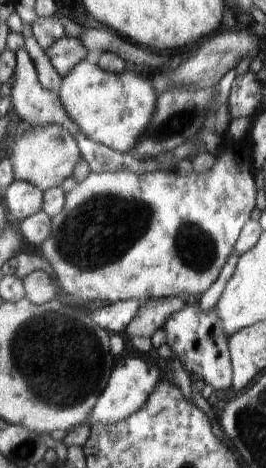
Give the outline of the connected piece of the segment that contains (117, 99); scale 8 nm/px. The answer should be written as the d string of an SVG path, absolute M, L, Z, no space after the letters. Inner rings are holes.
M86 59L61 79L57 95L83 135L122 154L133 153L157 110L158 93L148 79L125 69L120 74L104 72Z

